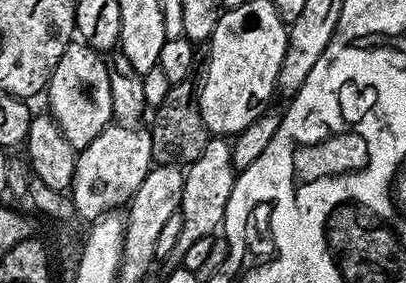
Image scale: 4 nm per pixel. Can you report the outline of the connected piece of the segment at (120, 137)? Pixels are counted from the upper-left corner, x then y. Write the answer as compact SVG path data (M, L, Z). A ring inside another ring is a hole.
M123 122L108 124L89 146L78 149L75 173L71 179L69 195L74 211L86 222L94 222L110 213L119 203L130 201L131 196L145 182L145 174L153 166L155 152L151 133L143 126L128 126Z

